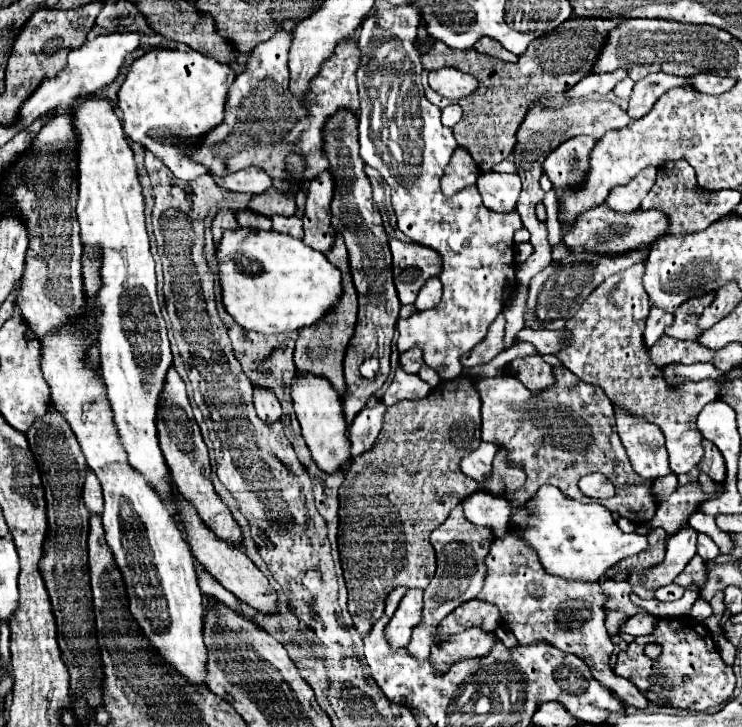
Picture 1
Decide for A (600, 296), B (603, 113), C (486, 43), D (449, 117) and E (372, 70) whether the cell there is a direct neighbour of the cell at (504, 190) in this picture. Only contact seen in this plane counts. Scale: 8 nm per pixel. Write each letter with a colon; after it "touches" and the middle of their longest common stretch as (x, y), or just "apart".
A: apart
B: touches (520, 190)
C: apart
D: apart
E: touches (486, 206)

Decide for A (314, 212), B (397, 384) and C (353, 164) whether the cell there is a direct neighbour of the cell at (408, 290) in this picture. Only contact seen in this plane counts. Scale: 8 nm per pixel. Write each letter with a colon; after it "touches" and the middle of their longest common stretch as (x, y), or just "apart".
A: apart
B: apart
C: touches (392, 273)

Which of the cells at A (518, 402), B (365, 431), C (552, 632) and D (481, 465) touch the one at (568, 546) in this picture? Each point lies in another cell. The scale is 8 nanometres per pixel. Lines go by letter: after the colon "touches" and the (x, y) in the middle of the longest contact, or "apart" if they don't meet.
A: touches (560, 492)
B: apart
C: touches (542, 565)
D: apart

